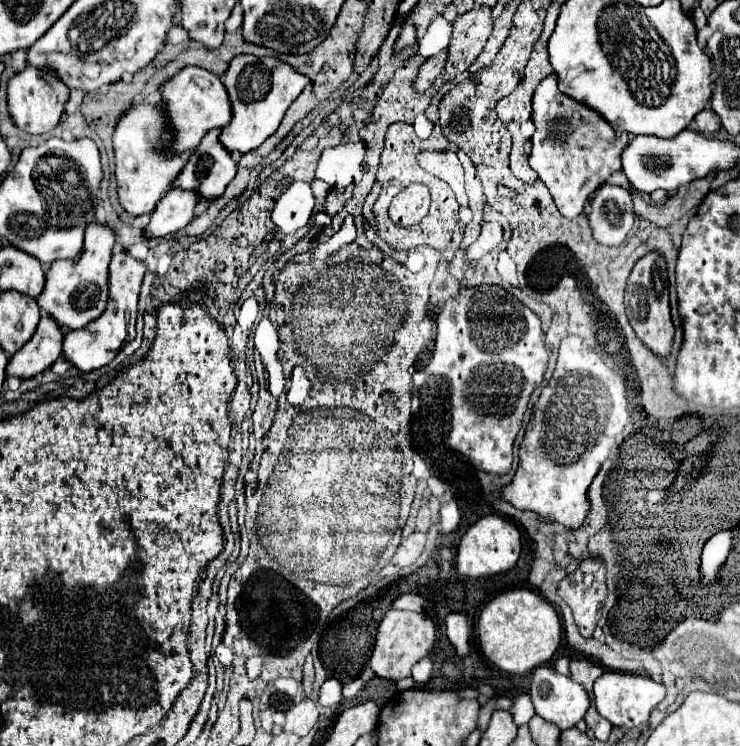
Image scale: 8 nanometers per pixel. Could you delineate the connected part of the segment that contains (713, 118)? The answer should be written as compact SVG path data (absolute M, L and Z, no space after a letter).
M704 109L694 121L696 121L698 131L704 133L704 135L708 135L708 133L716 133L716 131L722 127L718 115L716 115L712 109Z

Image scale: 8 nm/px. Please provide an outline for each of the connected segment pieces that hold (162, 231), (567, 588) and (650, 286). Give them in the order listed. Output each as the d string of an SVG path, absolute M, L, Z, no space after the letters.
M170 189L156 205L148 227L144 229L146 239L178 233L194 219L194 209L200 203L200 193L192 189Z
M586 557L578 569L558 583L558 595L572 609L574 621L584 637L594 633L606 601L606 565L596 557Z
M648 253L642 257L626 285L626 313L630 319L632 329L636 331L638 339L662 361L670 355L672 351L672 341L674 341L674 325L670 317L670 305L668 305L668 275L666 275L666 261L658 253Z

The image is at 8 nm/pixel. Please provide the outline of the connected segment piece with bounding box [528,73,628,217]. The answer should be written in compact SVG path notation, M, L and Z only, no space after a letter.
M550 73L534 91L532 121L536 131L532 135L530 167L548 187L564 217L578 217L590 193L606 183L606 179L622 167L622 151L628 139L616 137L612 125L594 109L566 97L558 89L558 75Z

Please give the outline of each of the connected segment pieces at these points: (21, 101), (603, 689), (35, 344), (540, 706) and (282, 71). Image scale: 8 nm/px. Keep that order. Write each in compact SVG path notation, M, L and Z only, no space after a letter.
M28 65L24 71L16 73L8 81L8 109L10 109L10 115L22 131L34 133L34 135L48 133L58 125L58 121L64 113L64 105L68 101L68 95L70 95L70 89L58 79L58 75L50 67L38 69L34 65Z
M604 671L602 677L594 683L594 703L598 713L608 719L614 727L638 727L648 721L650 711L666 697L666 687L662 683L656 683L654 679L646 675L630 675L620 671Z
M42 315L32 339L10 359L6 373L20 379L30 379L48 367L62 355L62 329L50 315Z
M538 667L534 671L530 697L536 713L546 721L556 723L560 729L574 727L584 719L590 707L586 691L570 677L560 675L554 667Z
M238 55L232 59L224 85L232 101L232 121L222 129L220 143L230 151L252 151L260 147L280 125L286 109L302 93L310 79L294 71L292 65L276 57L256 57L256 55Z

